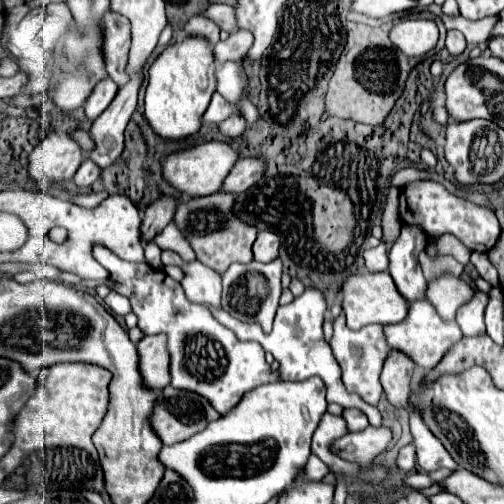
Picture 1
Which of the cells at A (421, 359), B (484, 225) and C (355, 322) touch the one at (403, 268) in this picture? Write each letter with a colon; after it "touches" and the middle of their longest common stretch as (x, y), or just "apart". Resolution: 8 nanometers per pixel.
A: touches (417, 299)
B: touches (422, 229)
C: touches (396, 287)

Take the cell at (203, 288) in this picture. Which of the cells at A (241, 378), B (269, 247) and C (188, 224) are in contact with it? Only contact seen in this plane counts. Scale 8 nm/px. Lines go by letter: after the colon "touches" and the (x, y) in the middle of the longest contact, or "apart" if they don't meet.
A: touches (187, 297)
B: apart
C: touches (208, 267)

